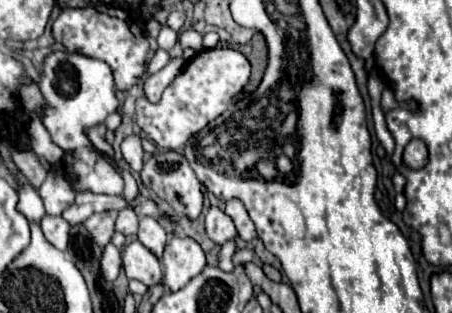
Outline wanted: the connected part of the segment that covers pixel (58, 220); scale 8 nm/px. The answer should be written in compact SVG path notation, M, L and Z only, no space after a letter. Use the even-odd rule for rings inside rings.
M45 214L41 220L41 228L45 238L59 250L65 250L69 244L69 224L63 220L63 216L49 216Z

